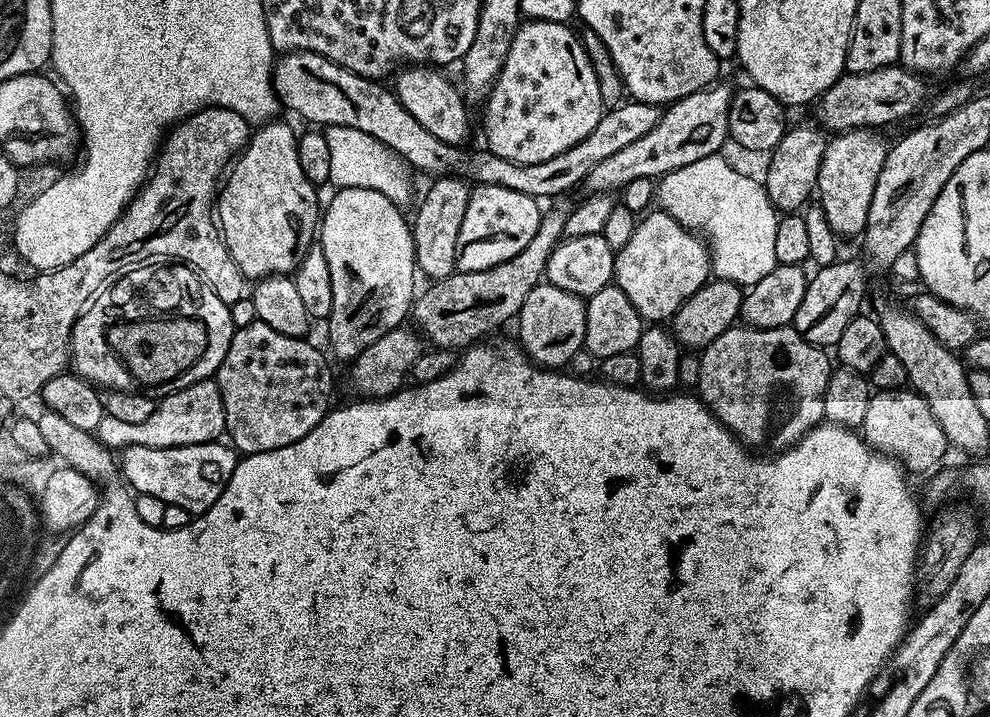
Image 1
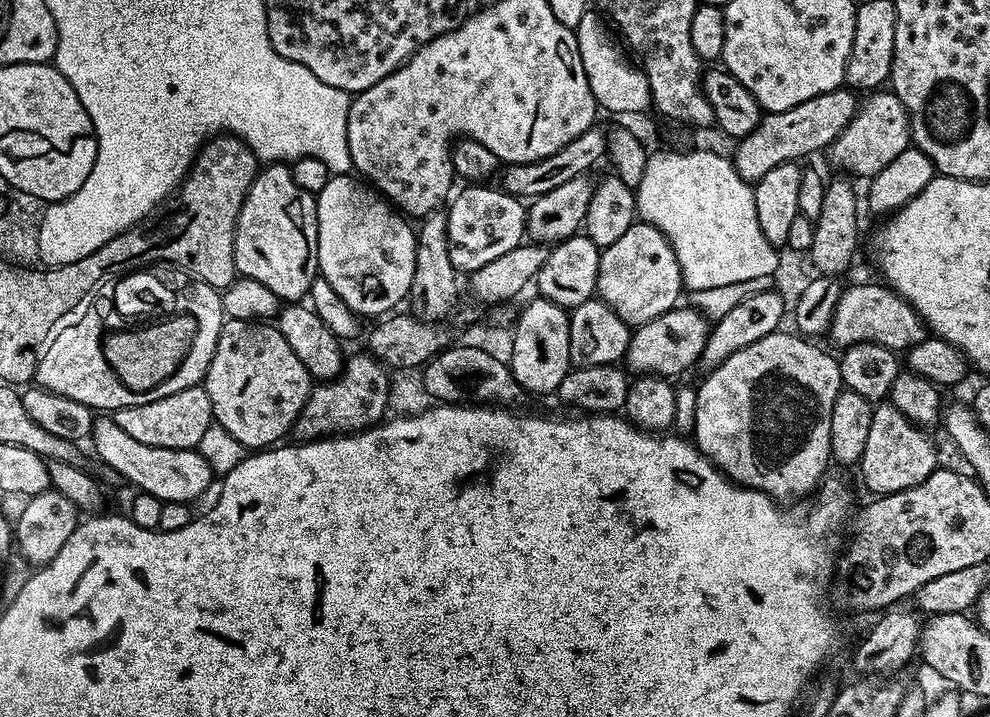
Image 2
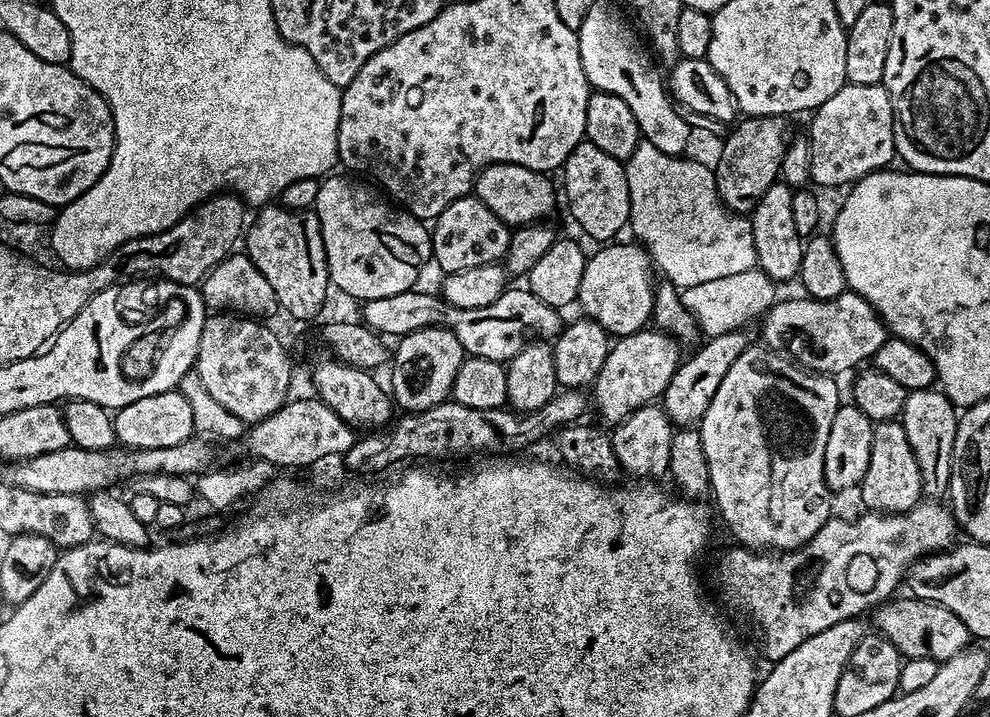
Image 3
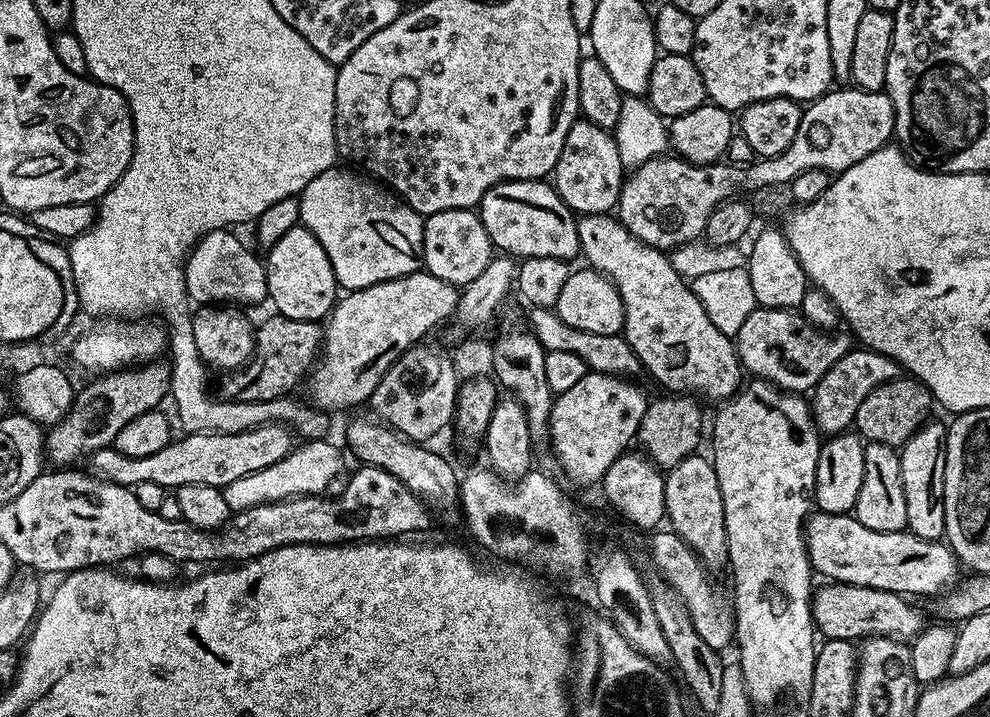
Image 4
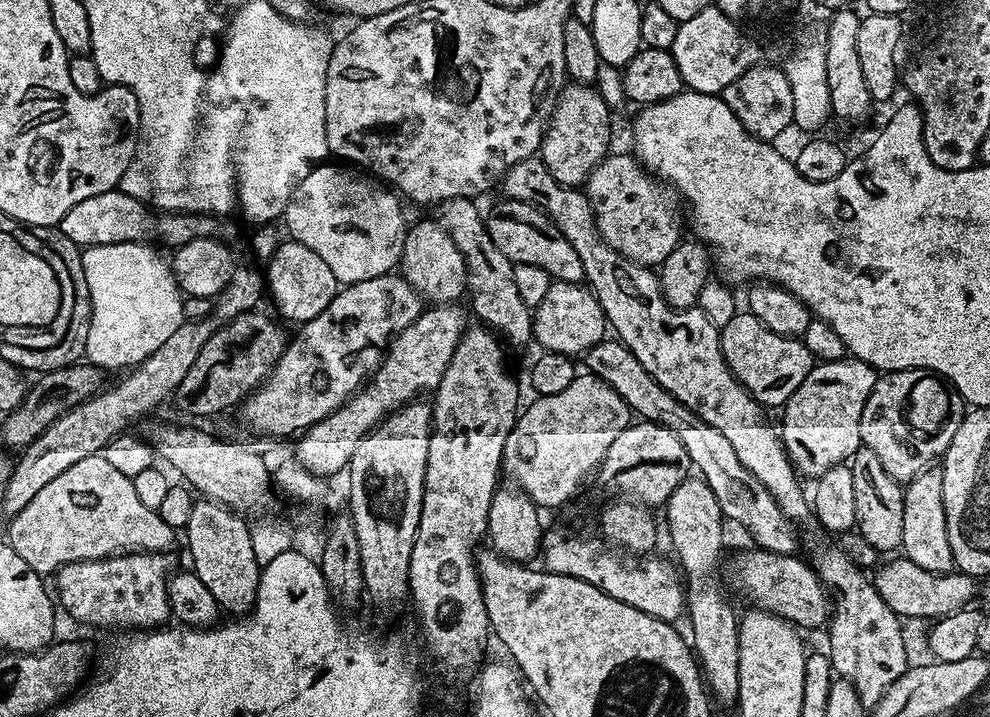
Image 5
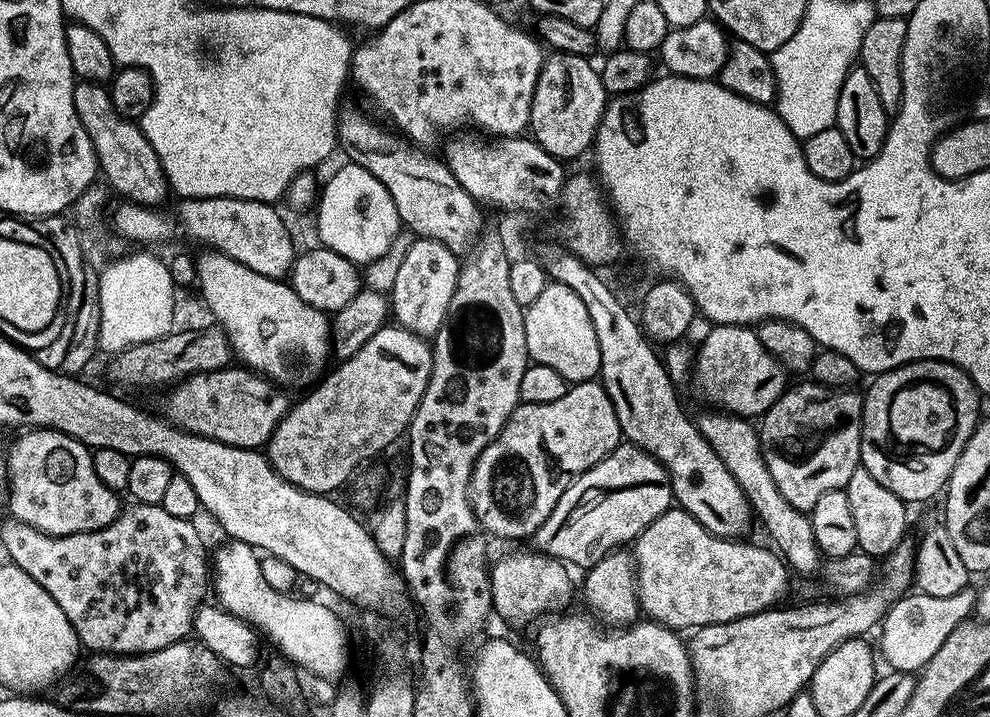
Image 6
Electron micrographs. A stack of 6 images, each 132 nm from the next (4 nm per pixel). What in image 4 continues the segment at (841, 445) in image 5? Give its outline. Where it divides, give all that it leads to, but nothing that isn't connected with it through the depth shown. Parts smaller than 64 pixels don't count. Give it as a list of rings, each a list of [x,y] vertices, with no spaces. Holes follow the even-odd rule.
[[[863,346],[853,347],[826,374],[810,393],[810,407],[812,409],[812,419],[815,420],[817,429],[824,434],[839,434],[849,431],[853,427],[858,406],[872,391],[887,380],[897,379],[901,375],[902,369],[886,354],[873,352],[871,348]]]

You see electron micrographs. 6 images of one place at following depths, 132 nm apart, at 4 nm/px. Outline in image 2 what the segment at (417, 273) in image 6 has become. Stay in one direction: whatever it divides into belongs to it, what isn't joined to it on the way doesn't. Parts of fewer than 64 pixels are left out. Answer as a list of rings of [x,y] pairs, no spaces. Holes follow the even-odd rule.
[[[464,187],[468,188],[462,189],[460,193],[457,191],[446,208],[448,249],[450,262],[454,262],[457,273],[471,274],[474,270],[478,270],[478,266],[486,266],[486,262],[494,262],[494,258],[510,254],[510,250],[514,250],[525,239],[526,208],[517,197],[499,187]]]

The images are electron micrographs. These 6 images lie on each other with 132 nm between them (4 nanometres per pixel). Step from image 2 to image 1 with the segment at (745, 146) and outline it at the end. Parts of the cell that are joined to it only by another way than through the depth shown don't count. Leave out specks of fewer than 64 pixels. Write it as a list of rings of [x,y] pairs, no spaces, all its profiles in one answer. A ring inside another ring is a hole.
[[[903,66],[847,73],[840,76],[838,82],[834,82],[834,86],[830,86],[830,90],[826,90],[819,97],[815,105],[815,119],[821,129],[832,134],[849,132],[855,128],[883,129],[883,124],[894,124],[898,120],[906,119],[911,112],[919,110],[924,99],[929,99],[924,80],[923,75]]]

